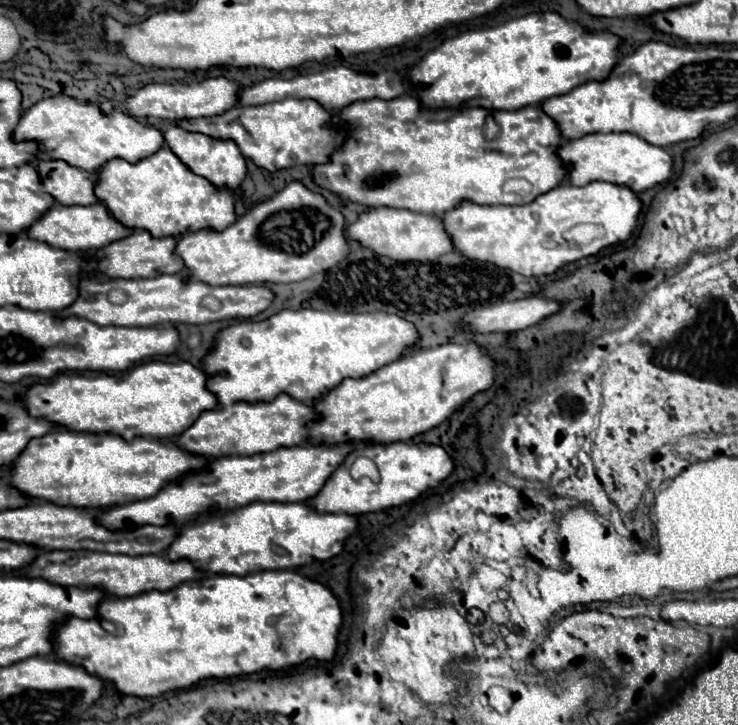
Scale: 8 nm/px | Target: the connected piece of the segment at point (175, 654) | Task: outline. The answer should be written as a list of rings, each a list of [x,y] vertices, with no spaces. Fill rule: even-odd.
[[[284,569],[284,571],[256,571],[250,573],[246,577],[238,577],[238,575],[208,575],[200,581],[186,581],[182,585],[178,585],[176,589],[170,591],[148,591],[148,593],[140,593],[134,597],[108,597],[100,603],[98,607],[98,619],[78,619],[72,617],[68,619],[64,625],[60,625],[56,629],[56,637],[54,637],[54,657],[68,661],[68,663],[76,663],[82,665],[88,673],[96,673],[98,677],[104,677],[106,681],[112,681],[116,685],[116,689],[120,693],[126,695],[136,695],[136,697],[156,697],[162,695],[166,691],[174,691],[174,689],[186,689],[202,679],[226,679],[226,677],[236,677],[236,675],[248,675],[248,673],[256,673],[256,671],[286,671],[294,665],[300,665],[308,659],[316,659],[316,661],[330,661],[336,655],[336,647],[338,647],[338,631],[342,625],[342,609],[338,599],[334,597],[334,593],[308,577],[302,577],[296,571]],[[270,617],[278,617],[276,625],[270,625]],[[100,619],[108,619],[114,625],[118,625],[122,629],[120,635],[112,635],[108,631],[104,631],[100,627]]]

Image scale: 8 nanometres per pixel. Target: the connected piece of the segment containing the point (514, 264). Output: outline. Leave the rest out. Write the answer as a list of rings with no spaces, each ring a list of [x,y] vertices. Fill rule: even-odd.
[[[594,181],[584,187],[558,185],[528,205],[476,205],[466,201],[442,217],[448,233],[452,233],[456,251],[464,253],[464,257],[488,261],[526,277],[540,277],[556,273],[566,263],[628,241],[638,225],[640,211],[642,201],[628,185]],[[576,223],[600,223],[606,227],[606,237],[590,245],[570,243],[564,239],[564,233]]]

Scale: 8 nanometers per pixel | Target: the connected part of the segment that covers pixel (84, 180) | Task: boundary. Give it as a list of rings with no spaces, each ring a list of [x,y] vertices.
[[[40,159],[38,173],[46,191],[60,205],[92,205],[98,203],[94,195],[94,185],[98,175],[68,165],[62,159]]]

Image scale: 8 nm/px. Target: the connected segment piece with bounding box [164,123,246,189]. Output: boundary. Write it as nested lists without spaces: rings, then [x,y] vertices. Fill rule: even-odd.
[[[174,123],[166,125],[164,139],[166,139],[166,145],[182,159],[184,165],[188,165],[194,173],[206,177],[214,185],[226,185],[230,189],[238,189],[238,185],[242,185],[242,179],[246,177],[246,157],[240,153],[236,141],[214,139],[210,135],[192,133],[192,131],[186,131]]]

